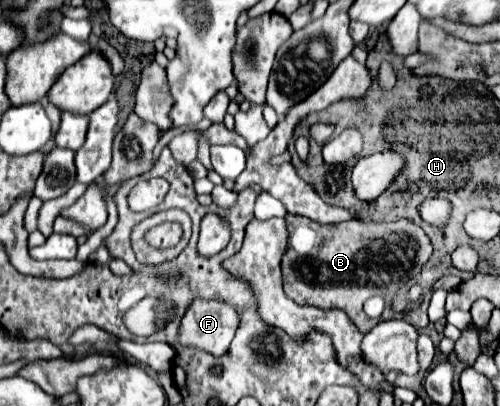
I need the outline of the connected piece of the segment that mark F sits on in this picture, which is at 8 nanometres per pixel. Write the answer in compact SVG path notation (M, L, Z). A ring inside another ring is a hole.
M193 300L181 320L177 344L221 357L229 350L237 326L239 314L233 306L217 300Z

